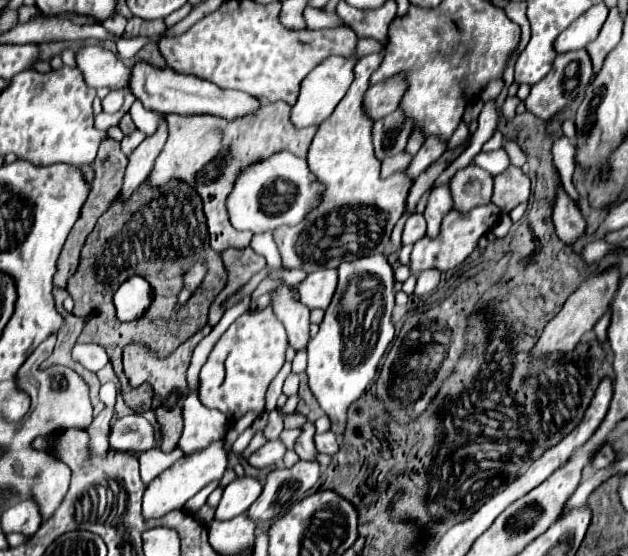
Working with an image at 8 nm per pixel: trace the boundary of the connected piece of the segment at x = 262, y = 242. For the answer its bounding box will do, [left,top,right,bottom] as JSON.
[250,232,280,266]

